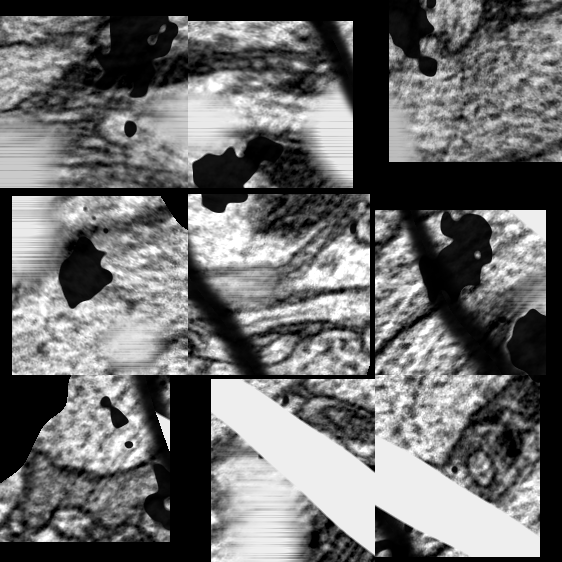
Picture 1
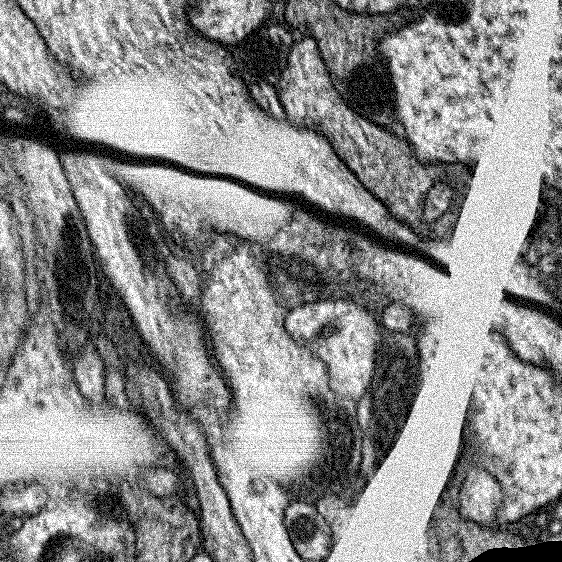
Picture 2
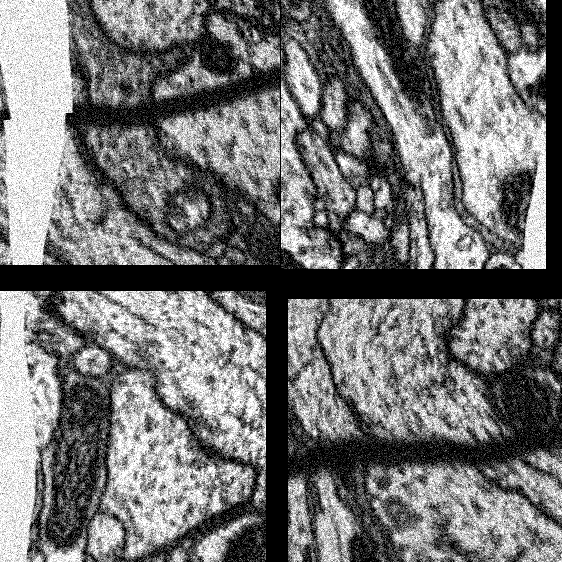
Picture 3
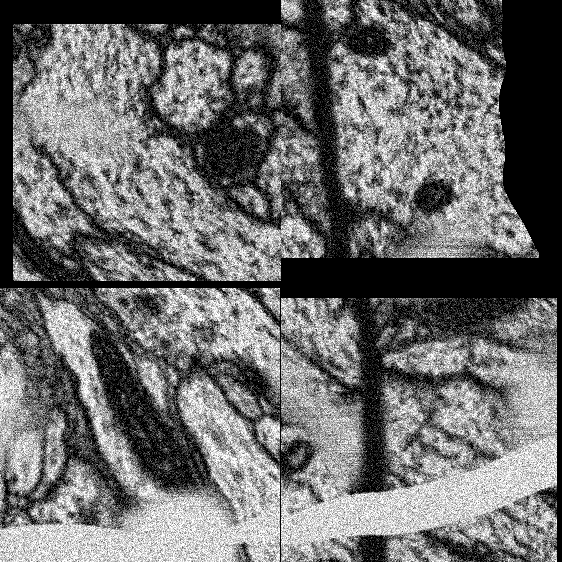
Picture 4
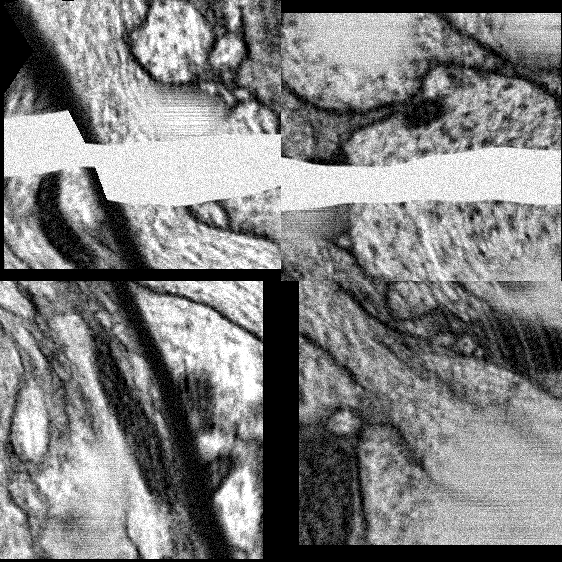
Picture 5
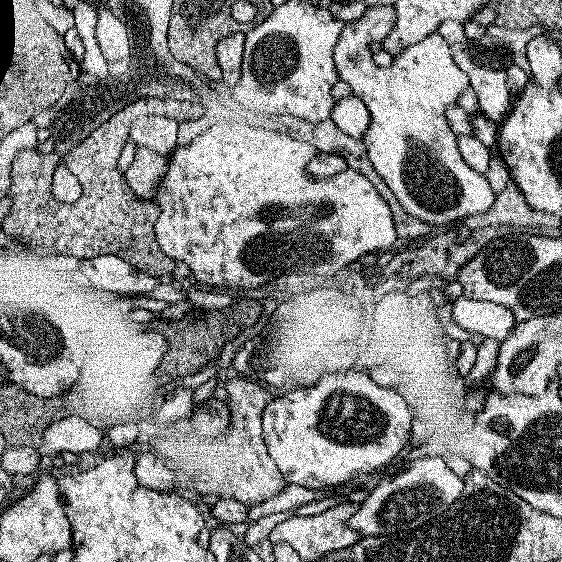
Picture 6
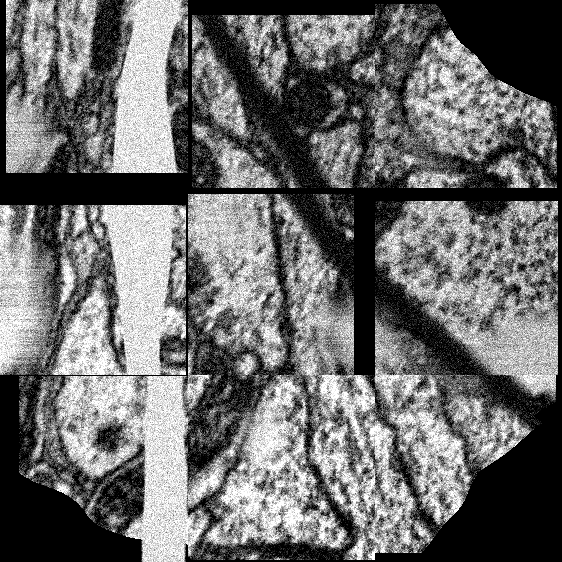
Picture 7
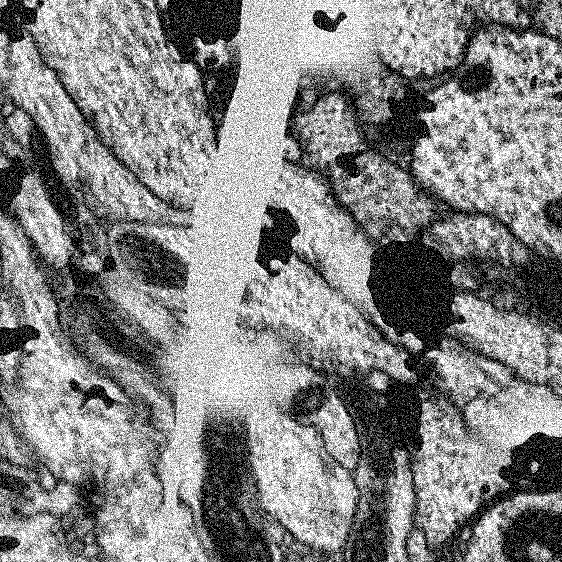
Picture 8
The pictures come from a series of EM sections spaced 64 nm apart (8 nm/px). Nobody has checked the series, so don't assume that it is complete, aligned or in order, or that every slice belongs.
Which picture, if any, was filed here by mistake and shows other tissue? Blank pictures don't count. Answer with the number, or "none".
6

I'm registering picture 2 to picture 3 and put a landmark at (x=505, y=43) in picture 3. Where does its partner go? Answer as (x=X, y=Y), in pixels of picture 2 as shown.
(x=281, y=302)

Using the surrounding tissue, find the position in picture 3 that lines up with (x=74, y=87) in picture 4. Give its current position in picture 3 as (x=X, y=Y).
(x=362, y=328)

